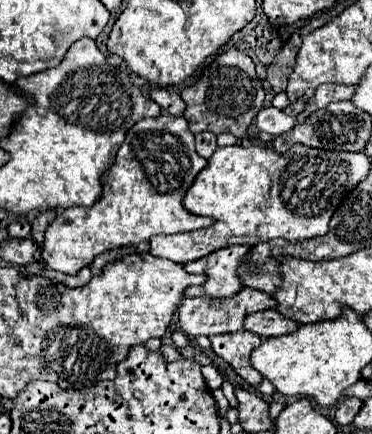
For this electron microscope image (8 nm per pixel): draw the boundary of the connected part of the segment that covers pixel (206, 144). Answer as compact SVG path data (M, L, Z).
M201 132L195 136L195 150L199 156L209 158L215 150L217 150L217 142L215 142L215 134L209 132Z

